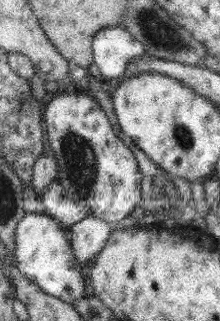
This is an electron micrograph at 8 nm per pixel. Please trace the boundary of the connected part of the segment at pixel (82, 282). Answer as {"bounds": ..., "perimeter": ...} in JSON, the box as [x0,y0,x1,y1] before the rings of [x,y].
{"bounds":[16,213,87,304],"perimeter":[[[27,213],[16,230],[16,263],[18,269],[47,292],[69,304],[75,304],[86,296],[87,280],[84,269],[72,249],[65,230],[53,217],[42,213]]]}

